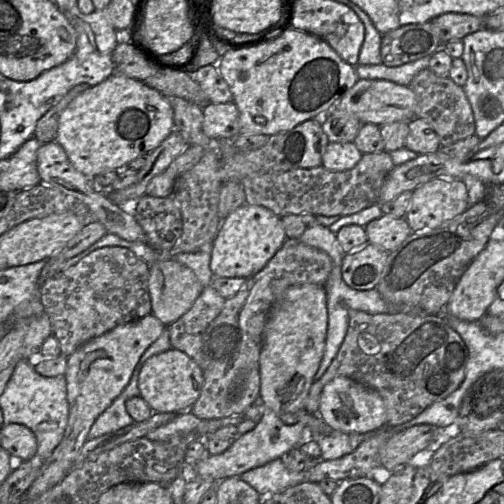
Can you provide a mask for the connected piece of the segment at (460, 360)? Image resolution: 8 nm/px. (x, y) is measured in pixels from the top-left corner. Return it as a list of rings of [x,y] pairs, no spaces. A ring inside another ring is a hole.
[[[351,310],[344,341],[322,377],[311,385],[305,400],[305,410],[317,413],[325,385],[336,377],[348,377],[375,390],[385,404],[386,426],[397,426],[413,419],[434,402],[454,392],[466,376],[468,359],[469,351],[463,339],[442,316],[406,313],[370,314]]]

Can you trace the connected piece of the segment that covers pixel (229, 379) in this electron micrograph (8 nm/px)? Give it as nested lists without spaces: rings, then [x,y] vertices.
[[[287,238],[267,264],[258,273],[248,278],[235,295],[225,300],[221,312],[209,324],[202,335],[204,385],[199,398],[190,410],[193,415],[203,420],[243,415],[250,405],[260,401],[259,359],[263,331],[271,306],[290,287],[302,284],[323,286],[332,268],[333,262],[326,252],[306,245],[299,239]]]

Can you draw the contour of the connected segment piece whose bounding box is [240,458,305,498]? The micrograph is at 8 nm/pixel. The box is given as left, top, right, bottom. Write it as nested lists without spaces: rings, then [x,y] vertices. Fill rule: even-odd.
[[[277,458],[244,472],[240,478],[265,498],[304,482],[305,470],[291,471],[285,466],[282,458]]]

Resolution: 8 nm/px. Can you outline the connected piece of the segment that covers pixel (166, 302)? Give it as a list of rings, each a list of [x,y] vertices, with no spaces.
[[[173,258],[156,261],[150,266],[151,314],[166,327],[191,308],[203,289],[194,272]]]

